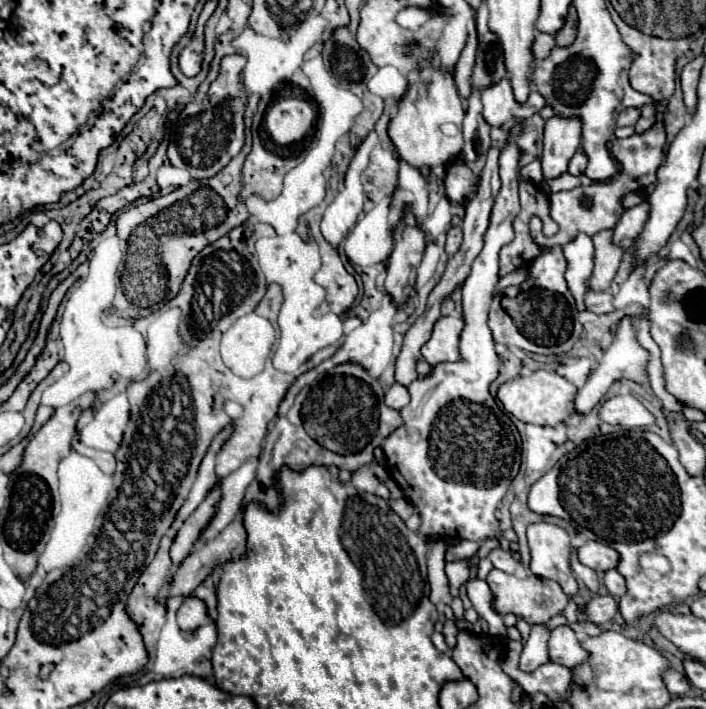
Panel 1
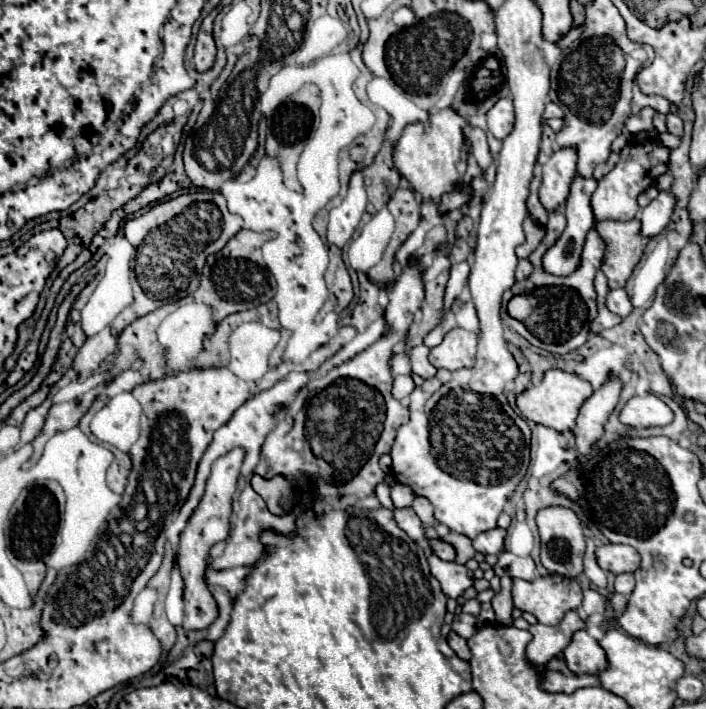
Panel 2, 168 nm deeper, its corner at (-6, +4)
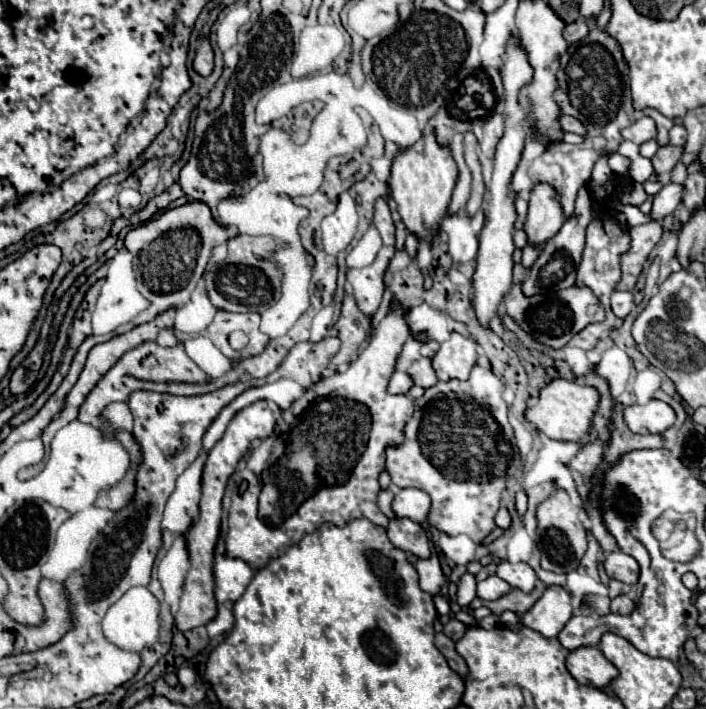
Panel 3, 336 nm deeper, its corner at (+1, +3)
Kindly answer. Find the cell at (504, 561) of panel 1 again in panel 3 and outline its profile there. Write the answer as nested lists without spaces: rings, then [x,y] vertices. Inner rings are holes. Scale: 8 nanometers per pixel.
[[[501,561],[501,563],[497,563],[497,573],[495,575],[501,577],[503,581],[507,581],[511,587],[519,587],[525,593],[529,593],[537,583],[537,575],[527,563]]]

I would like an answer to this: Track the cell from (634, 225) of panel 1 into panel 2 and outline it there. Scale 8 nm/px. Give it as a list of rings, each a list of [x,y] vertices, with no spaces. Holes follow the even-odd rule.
[[[660,192],[644,210],[642,210],[642,234],[658,236],[670,222],[672,210],[676,206],[676,196],[672,192]]]

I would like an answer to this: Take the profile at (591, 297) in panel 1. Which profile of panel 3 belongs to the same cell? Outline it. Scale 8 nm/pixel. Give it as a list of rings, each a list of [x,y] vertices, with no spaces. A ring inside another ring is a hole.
[[[615,291],[613,295],[611,295],[611,309],[613,309],[613,313],[617,315],[617,317],[621,317],[621,319],[625,319],[627,317],[627,313],[631,311],[631,293],[629,291]]]

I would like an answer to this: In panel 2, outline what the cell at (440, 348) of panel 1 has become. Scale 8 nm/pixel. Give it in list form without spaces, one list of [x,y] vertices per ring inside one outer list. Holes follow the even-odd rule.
[[[452,328],[444,336],[444,342],[430,350],[430,364],[446,370],[472,368],[476,362],[476,342],[476,334],[466,332],[464,328]]]

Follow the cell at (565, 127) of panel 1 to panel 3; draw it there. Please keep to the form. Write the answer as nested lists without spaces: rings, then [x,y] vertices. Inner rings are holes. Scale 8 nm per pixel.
[[[537,183],[531,191],[529,213],[525,221],[525,233],[529,243],[545,243],[551,239],[565,221],[559,193],[549,183]]]

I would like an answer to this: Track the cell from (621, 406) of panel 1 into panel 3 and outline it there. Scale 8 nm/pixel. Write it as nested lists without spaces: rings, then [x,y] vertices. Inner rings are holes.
[[[651,399],[645,405],[629,405],[625,407],[625,423],[633,433],[663,433],[675,423],[675,411],[659,401]]]

